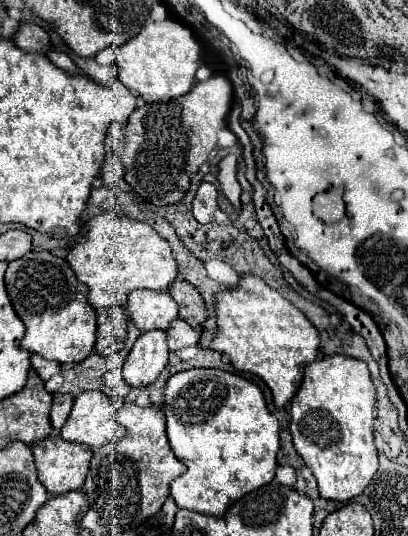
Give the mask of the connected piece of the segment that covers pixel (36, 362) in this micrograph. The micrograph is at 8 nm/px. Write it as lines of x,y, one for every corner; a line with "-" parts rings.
33,354
33,356
31,356
31,366
37,370
37,374
39,374
43,380
49,380
53,374
57,374
57,372
61,370
61,364
59,364
59,362
45,360
45,358
39,356
39,354

